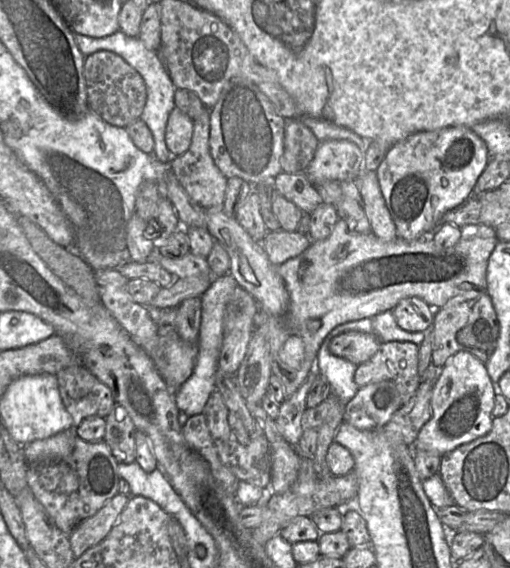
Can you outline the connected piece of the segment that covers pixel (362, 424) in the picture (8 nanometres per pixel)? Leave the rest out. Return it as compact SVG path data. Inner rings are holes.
M391 380L359 387L356 395L345 405L343 421L361 430L372 430L383 427L401 407L400 395Z

